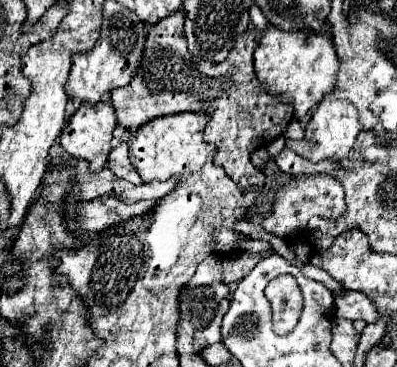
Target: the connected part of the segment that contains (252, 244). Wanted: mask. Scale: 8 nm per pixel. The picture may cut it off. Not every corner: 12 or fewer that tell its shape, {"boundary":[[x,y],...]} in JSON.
{"boundary":[[240,232],[238,248],[248,252],[270,250],[270,244],[264,240],[250,240]]}

